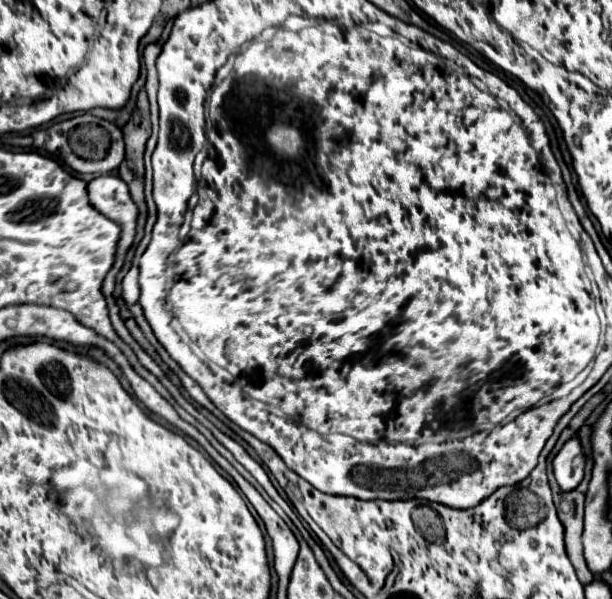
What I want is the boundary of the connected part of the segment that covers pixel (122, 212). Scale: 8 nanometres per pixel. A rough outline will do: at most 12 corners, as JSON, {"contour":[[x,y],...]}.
{"contour":[[116,175],[88,183],[90,203],[120,225],[116,259],[104,279],[112,293],[116,273],[134,239],[138,209]]}

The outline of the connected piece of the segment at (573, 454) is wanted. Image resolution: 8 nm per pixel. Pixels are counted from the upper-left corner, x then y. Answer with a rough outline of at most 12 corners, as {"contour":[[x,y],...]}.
{"contour":[[578,435],[562,445],[552,465],[564,491],[584,477],[584,451]]}

